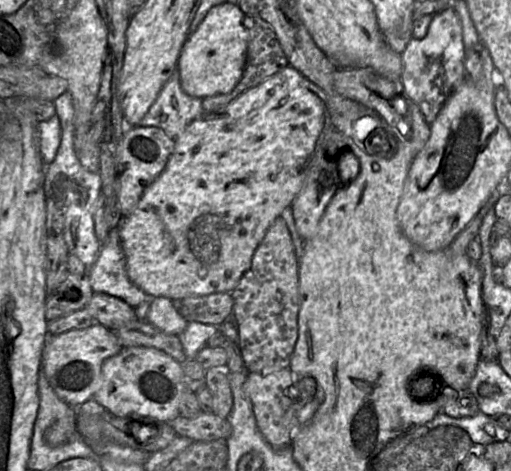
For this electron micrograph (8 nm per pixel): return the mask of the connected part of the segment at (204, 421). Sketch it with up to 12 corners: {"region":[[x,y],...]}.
{"region":[[200,411],[167,422],[177,436],[196,441],[227,440],[227,419]]}

